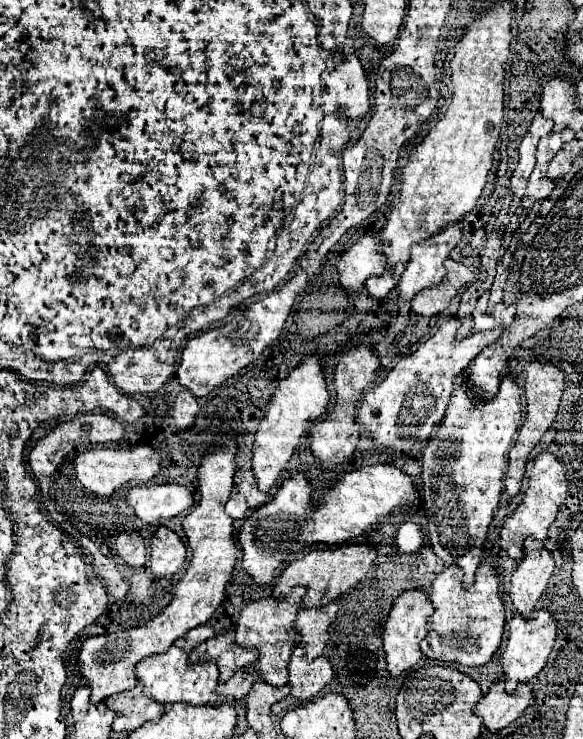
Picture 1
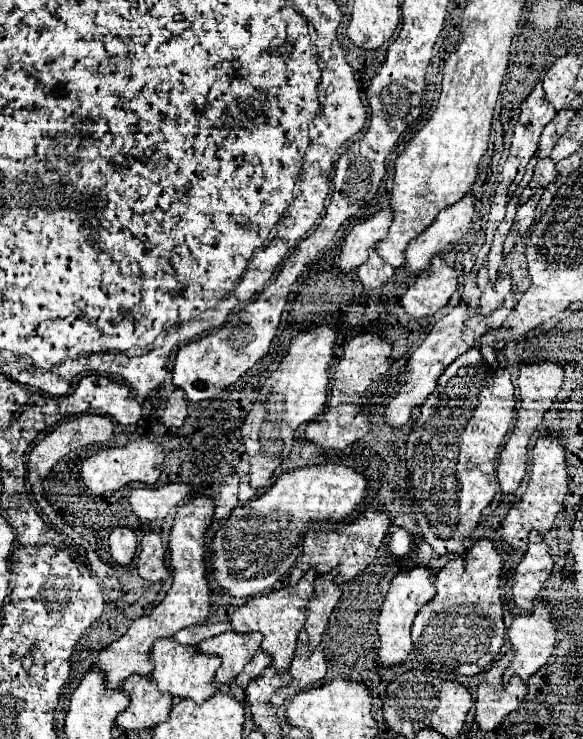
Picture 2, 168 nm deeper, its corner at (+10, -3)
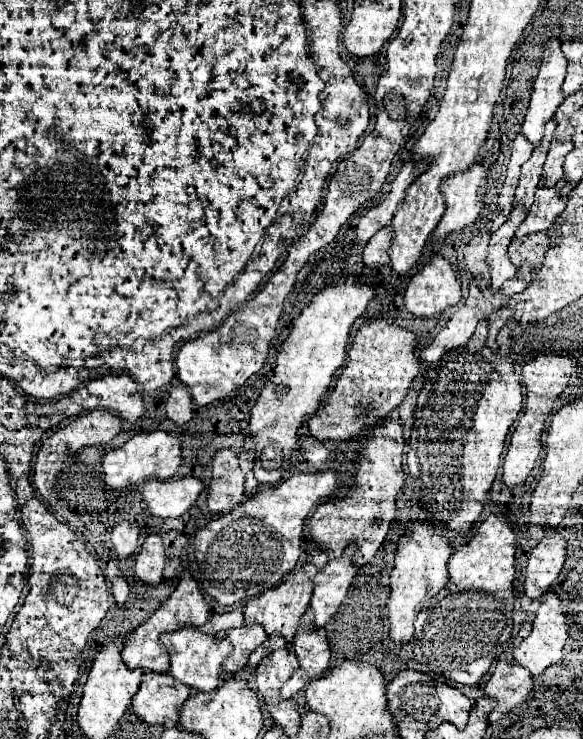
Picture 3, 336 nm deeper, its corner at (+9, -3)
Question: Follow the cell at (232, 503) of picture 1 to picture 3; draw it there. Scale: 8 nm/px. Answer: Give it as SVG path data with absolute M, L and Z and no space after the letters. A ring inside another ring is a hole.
M230 450L216 452L212 460L212 482L208 486L208 508L216 512L234 510L244 498L244 472Z

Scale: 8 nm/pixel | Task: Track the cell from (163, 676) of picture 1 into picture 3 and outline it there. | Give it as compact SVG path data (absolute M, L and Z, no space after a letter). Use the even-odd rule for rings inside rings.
M182 628L182 630L170 632L170 634L162 634L160 640L168 648L170 658L172 658L170 676L174 676L176 680L180 680L196 690L202 690L202 692L210 692L210 690L218 688L220 674L222 674L222 662L230 654L230 642L216 640L216 636L204 634L198 628Z

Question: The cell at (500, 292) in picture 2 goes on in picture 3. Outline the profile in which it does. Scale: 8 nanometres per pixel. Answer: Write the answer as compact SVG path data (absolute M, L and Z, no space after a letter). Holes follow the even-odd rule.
M516 204L514 210L510 212L508 220L494 232L490 240L488 248L488 263L491 266L490 285L494 292L498 292L502 283L511 279L516 274L516 268L507 255L509 244L514 238L516 228L520 226L520 222L526 218L526 210L522 204Z

